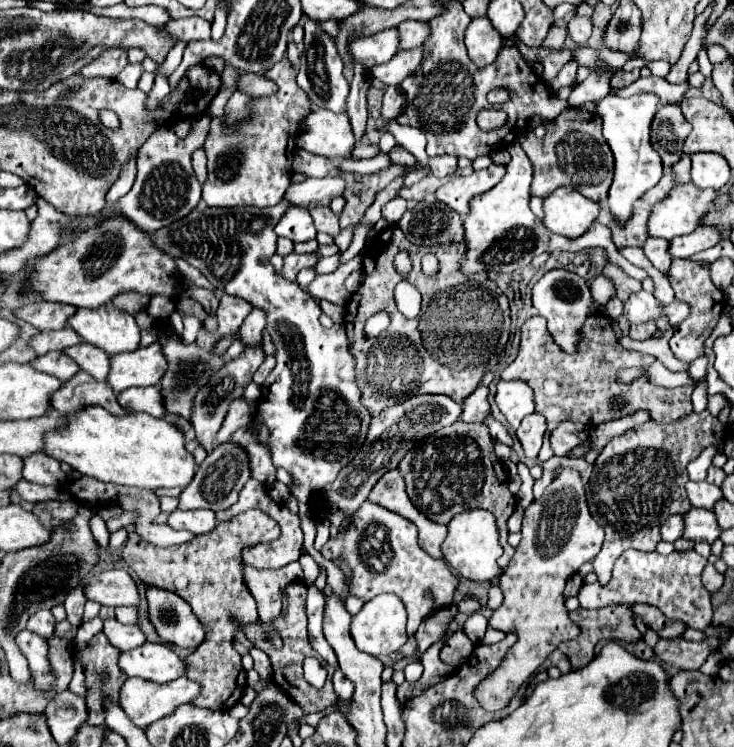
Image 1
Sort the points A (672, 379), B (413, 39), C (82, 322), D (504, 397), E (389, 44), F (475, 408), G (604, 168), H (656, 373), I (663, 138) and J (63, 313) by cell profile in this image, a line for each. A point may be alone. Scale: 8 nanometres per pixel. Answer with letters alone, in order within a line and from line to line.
A H
B
C
D
E
F
G
I
J

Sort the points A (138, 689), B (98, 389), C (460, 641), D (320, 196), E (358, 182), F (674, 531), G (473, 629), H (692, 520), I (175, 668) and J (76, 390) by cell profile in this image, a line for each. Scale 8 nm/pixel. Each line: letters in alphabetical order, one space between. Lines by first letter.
A
B J
C
D
E
F
G
H
I

